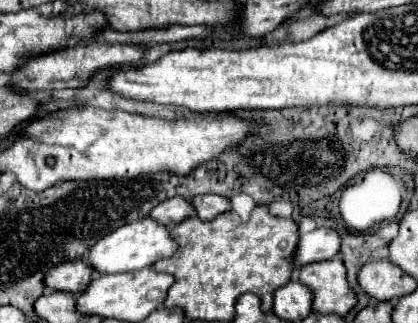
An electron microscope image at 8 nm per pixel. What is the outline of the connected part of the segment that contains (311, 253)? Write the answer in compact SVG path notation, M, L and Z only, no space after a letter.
M318 227L306 235L300 235L294 261L298 267L314 261L326 261L340 253L340 235L334 229Z

